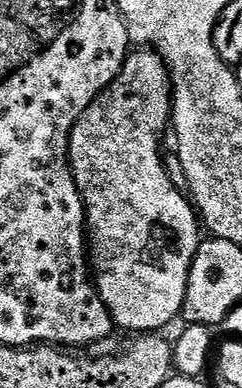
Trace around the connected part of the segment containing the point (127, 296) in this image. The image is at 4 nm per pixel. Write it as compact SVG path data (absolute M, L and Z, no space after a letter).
M138 50L135 56L133 53L124 65L124 78L109 89L105 99L99 98L85 108L81 118L74 124L69 139L70 168L85 208L88 252L96 273L96 287L113 317L113 323L119 329L127 328L130 334L154 334L159 331L160 304L156 297L150 296L150 292L158 292L166 284L165 278L158 276L158 268L179 268L182 274L189 273L190 263L200 243L199 213L184 195L183 189L178 189L170 181L158 157L158 135L165 128L167 131L172 107L172 88L162 88L172 86L170 77L158 78L160 72L167 71L157 52Z

